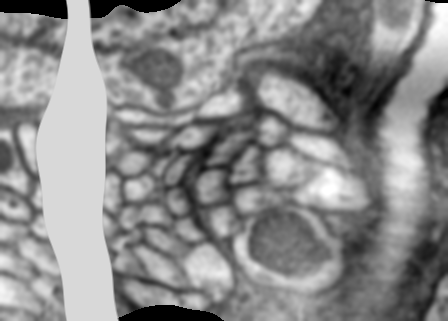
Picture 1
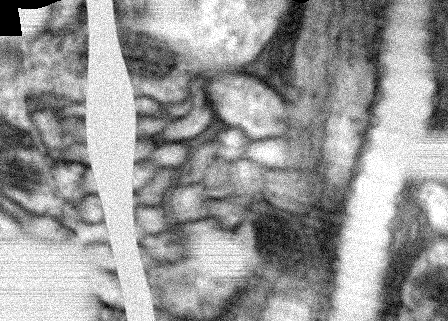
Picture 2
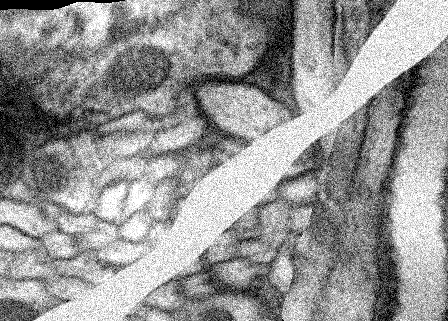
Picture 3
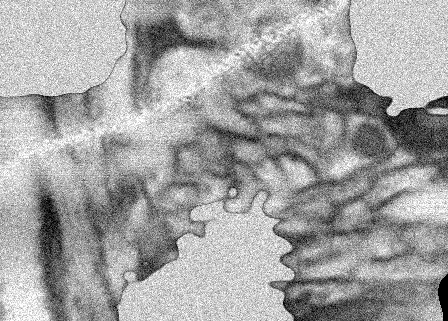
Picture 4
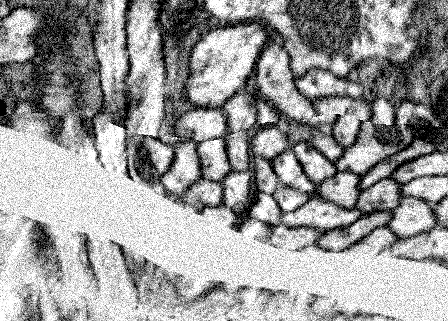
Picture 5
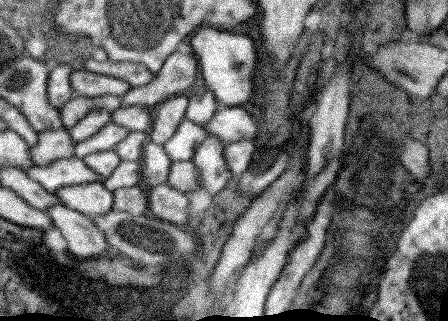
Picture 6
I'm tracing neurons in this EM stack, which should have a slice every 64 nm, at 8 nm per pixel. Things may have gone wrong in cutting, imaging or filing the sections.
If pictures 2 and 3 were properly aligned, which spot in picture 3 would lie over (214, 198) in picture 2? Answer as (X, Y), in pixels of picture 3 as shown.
(254, 238)

